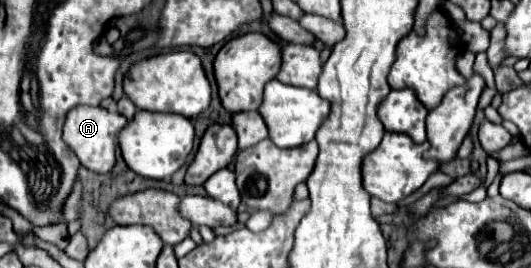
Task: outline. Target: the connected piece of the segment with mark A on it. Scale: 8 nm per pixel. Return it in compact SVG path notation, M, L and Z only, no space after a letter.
M75 107L69 111L65 119L63 139L73 149L77 159L83 167L87 167L93 173L109 173L115 165L115 147L117 147L117 135L127 125L127 119L119 113L109 113L103 107Z

